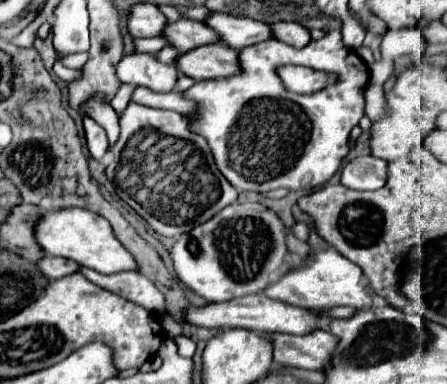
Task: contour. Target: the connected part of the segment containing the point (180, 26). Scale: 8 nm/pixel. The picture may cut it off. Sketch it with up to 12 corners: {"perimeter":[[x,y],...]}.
{"perimeter":[[179,19],[161,35],[183,51],[217,43],[201,21]]}

